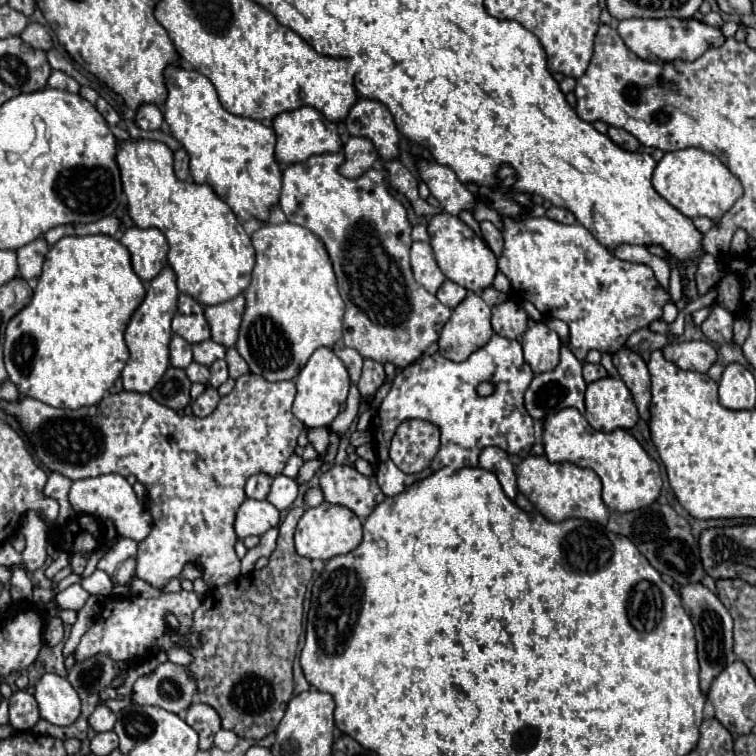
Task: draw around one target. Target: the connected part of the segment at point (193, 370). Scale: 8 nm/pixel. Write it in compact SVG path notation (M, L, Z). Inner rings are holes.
M190 363L186 369L186 375L192 383L202 383L202 385L208 385L208 379L210 379L208 367L204 367L200 363Z

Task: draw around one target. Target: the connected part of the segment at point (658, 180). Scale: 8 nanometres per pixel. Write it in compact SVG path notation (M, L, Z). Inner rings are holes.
M698 147L664 153L654 169L652 185L672 207L682 211L686 217L722 217L736 203L736 199L742 197L742 185L728 171L728 167L712 153Z

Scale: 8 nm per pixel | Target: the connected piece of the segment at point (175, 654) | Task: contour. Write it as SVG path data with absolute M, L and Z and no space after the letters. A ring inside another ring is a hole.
M173 649L167 653L167 656L170 662L184 666L188 666L193 660L192 655L183 649Z

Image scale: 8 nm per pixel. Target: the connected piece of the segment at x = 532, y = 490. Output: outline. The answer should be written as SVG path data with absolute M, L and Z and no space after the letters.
M526 457L518 467L518 491L548 519L564 521L570 517L580 517L596 521L600 525L608 523L608 507L602 501L602 483L592 469L582 469L572 463L550 463L546 457Z

